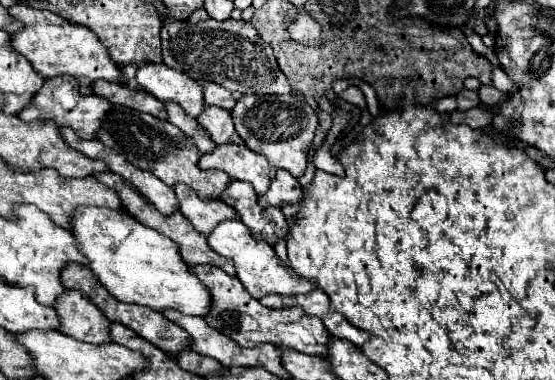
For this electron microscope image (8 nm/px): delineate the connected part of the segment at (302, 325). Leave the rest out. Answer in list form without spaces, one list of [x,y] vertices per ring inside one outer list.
[[[189,266],[189,270],[203,282],[203,286],[211,294],[211,306],[209,306],[209,312],[205,314],[207,324],[219,330],[221,334],[227,334],[237,344],[251,348],[251,346],[269,342],[275,346],[289,346],[305,354],[315,354],[315,356],[327,354],[329,332],[319,318],[307,316],[301,308],[281,308],[281,310],[265,308],[259,300],[255,300],[243,288],[239,278],[225,274],[217,266]]]

